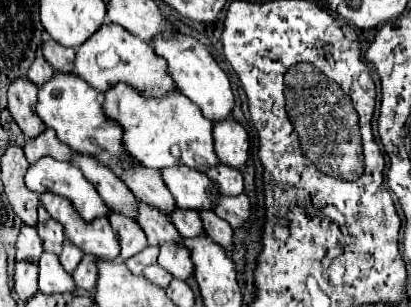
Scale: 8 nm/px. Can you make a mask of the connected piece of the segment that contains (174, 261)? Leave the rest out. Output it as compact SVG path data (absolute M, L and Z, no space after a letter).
M163 243L161 255L159 255L159 265L169 271L175 279L191 279L195 275L195 265L191 263L189 251L175 247L171 243Z

